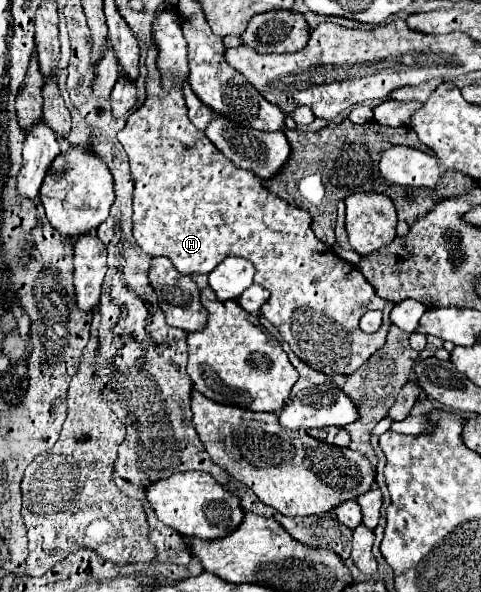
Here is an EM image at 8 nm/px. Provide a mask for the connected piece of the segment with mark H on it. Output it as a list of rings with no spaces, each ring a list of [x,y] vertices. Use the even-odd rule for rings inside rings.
[[[155,46],[149,48],[147,52],[147,60],[145,60],[145,66],[147,66],[147,96],[145,96],[145,102],[141,108],[137,108],[125,128],[117,134],[119,142],[123,144],[127,156],[129,156],[129,164],[131,164],[131,174],[133,174],[133,180],[135,180],[135,190],[133,190],[133,236],[137,240],[137,244],[149,254],[149,256],[163,256],[163,258],[169,258],[173,262],[173,266],[181,272],[181,274],[209,274],[221,260],[225,260],[227,256],[241,256],[241,258],[247,258],[249,262],[253,262],[255,266],[255,284],[263,286],[265,290],[269,290],[269,300],[261,306],[261,312],[263,316],[275,324],[275,328],[281,332],[283,340],[291,346],[293,354],[297,354],[297,358],[301,362],[305,362],[307,366],[311,366],[313,370],[319,370],[327,376],[335,376],[335,374],[353,374],[361,364],[367,362],[367,358],[379,350],[383,344],[385,344],[385,336],[389,332],[389,326],[391,326],[391,320],[389,320],[389,312],[391,308],[395,306],[391,300],[383,300],[375,294],[375,288],[367,282],[367,278],[363,278],[363,274],[359,272],[357,266],[341,260],[335,250],[327,244],[323,244],[321,240],[317,240],[317,236],[313,234],[311,230],[311,216],[307,210],[303,208],[297,208],[297,206],[291,206],[287,204],[285,200],[281,200],[279,196],[275,196],[273,192],[269,192],[261,178],[257,178],[255,174],[247,172],[247,170],[241,170],[241,168],[235,168],[231,164],[231,160],[227,160],[207,138],[203,138],[201,132],[197,132],[197,128],[191,124],[189,116],[187,116],[187,104],[183,100],[183,94],[181,92],[163,92],[159,90],[159,70],[155,68]],[[367,310],[381,310],[383,312],[383,326],[373,332],[373,334],[365,334],[361,328],[359,328],[359,318],[367,312]]]

